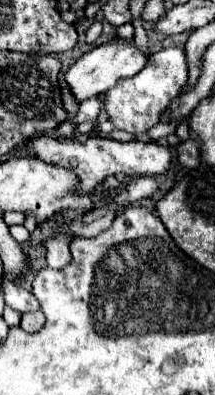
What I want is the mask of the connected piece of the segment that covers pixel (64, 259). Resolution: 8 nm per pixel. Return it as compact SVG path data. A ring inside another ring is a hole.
M55 239L47 245L47 265L51 269L63 269L71 261L69 253L69 241L71 239Z

